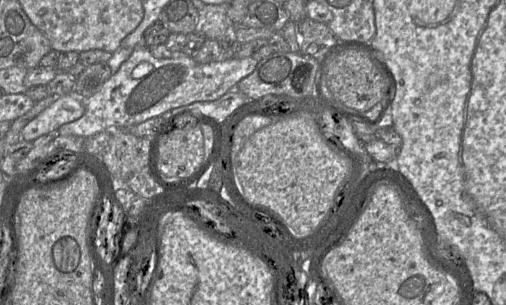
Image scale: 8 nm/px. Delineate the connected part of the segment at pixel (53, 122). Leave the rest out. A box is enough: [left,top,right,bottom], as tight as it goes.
[21,93,84,141]

